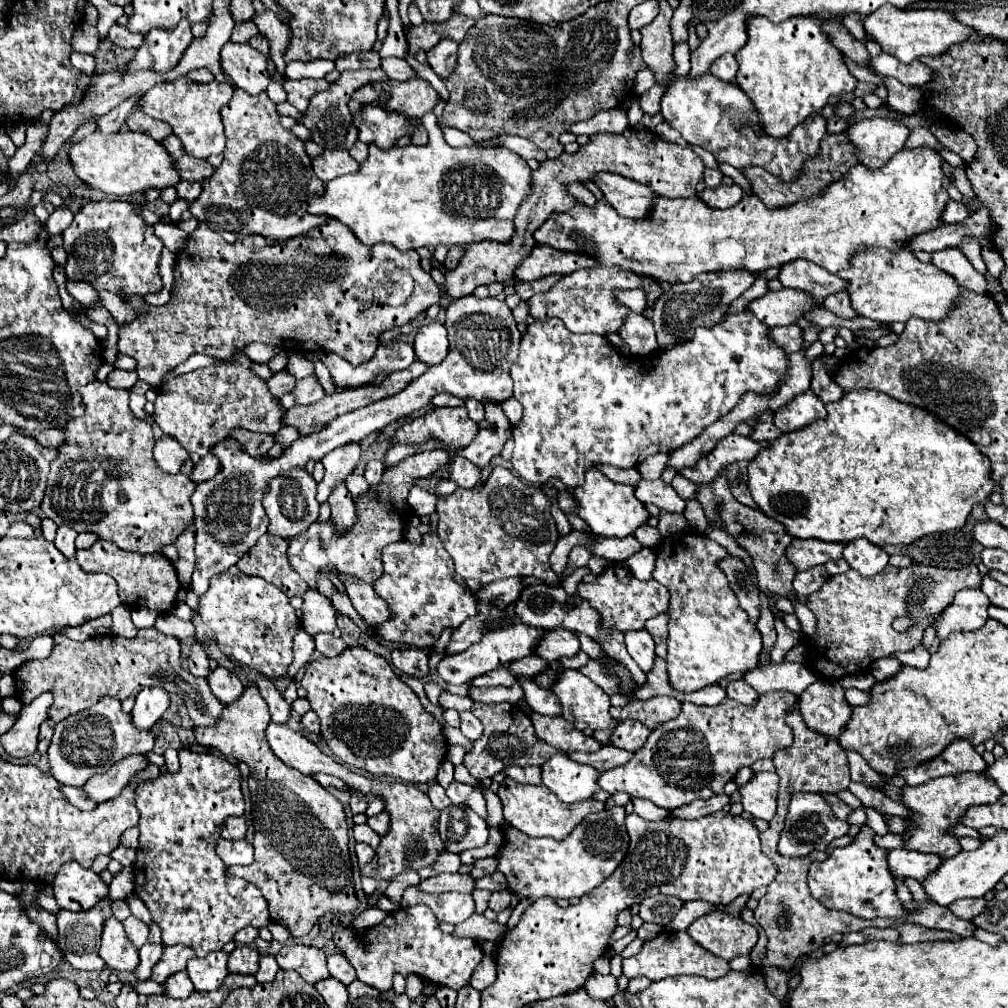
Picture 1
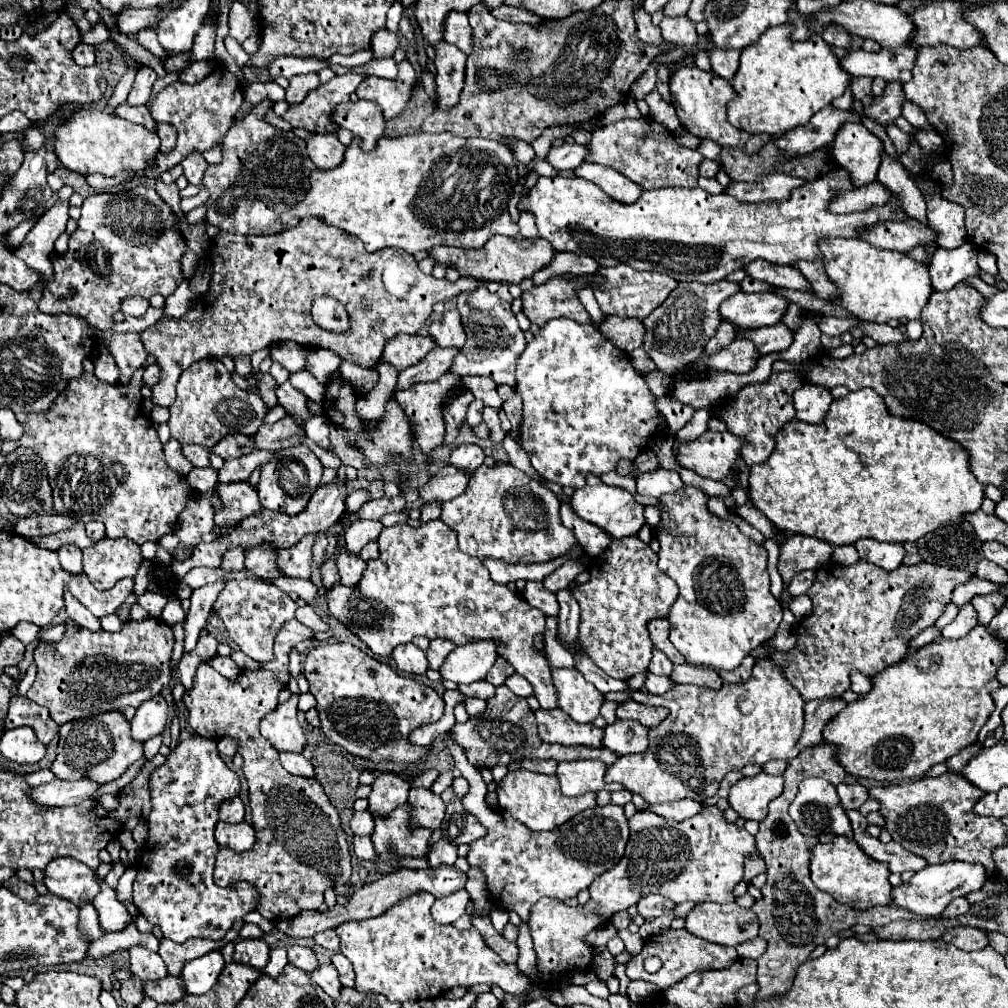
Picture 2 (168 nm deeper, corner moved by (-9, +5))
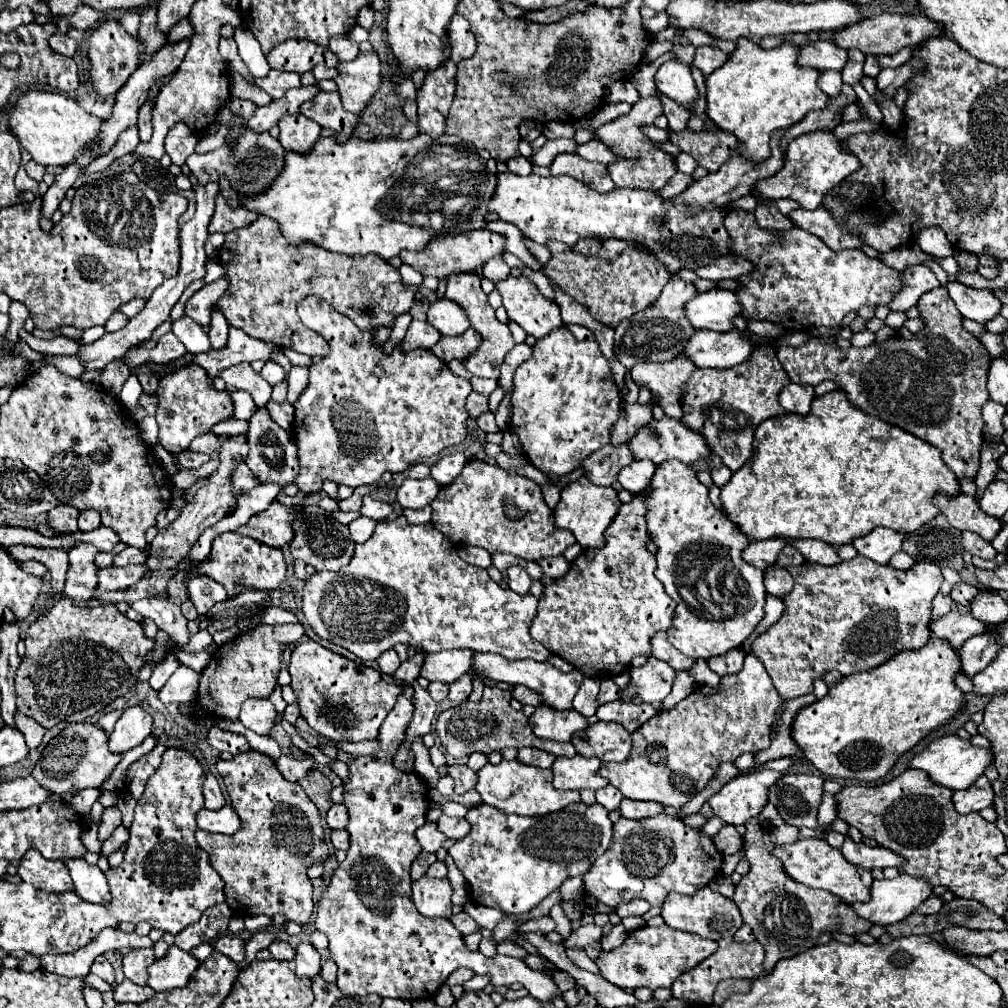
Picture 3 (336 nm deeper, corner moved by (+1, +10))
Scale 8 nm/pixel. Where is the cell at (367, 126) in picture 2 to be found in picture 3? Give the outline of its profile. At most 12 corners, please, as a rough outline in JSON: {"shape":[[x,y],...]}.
{"shape":[[320,91],[300,113],[348,141],[358,115],[342,109],[338,93]]}

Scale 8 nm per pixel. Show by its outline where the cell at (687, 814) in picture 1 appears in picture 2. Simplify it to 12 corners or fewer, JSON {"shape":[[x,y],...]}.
{"shape":[[678,800],[652,804],[648,810],[662,818],[686,820],[700,814],[702,802]]}

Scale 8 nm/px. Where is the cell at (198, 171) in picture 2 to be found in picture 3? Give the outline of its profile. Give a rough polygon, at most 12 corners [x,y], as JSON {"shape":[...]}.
{"shape":[[180,123],[168,131],[164,149],[172,163],[184,165],[198,143]]}

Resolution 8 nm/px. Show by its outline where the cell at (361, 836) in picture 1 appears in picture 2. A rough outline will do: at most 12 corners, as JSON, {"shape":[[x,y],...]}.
{"shape":[[354,812],[350,828],[358,836],[370,836],[374,818],[370,812]]}

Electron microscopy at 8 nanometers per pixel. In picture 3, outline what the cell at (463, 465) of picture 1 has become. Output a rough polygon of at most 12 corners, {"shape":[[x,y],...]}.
{"shape":[[432,477],[406,479],[396,491],[402,509],[422,509],[440,485]]}

